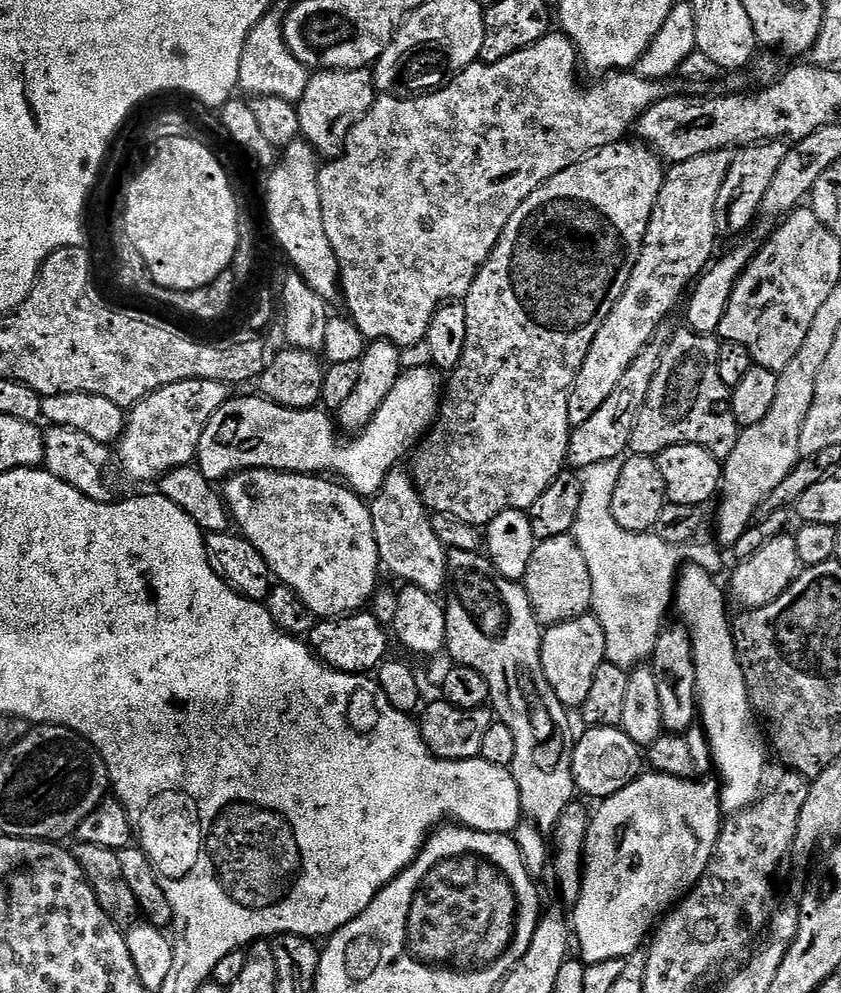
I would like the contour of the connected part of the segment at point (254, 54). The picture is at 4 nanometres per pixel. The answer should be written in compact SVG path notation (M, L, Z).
M276 10L269 11L268 15L254 26L254 30L248 35L248 41L244 43L242 58L239 62L239 87L252 93L252 96L274 96L281 100L298 102L303 96L310 77L309 69L297 61L297 58L288 49L288 43L284 39L284 20L276 13Z

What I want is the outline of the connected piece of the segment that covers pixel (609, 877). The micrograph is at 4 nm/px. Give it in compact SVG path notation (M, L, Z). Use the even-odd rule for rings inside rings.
M651 770L645 771L642 775L639 776L637 780L634 782L630 782L630 786L626 786L622 790L618 790L618 794L614 794L612 797L609 797L607 802L601 803L599 805L600 808L600 816L593 815L590 820L590 838L593 846L587 849L586 852L586 868L592 872L592 894L590 896L591 900L588 901L582 908L580 912L580 948L584 951L584 956L582 955L582 960L585 965L589 964L597 964L598 962L606 962L607 960L624 960L625 958L631 957L633 954L631 952L636 952L642 945L649 939L650 933L657 927L658 921L683 897L685 894L692 891L695 888L696 883L700 881L700 877L704 875L705 872L708 871L708 865L712 863L712 857L716 851L716 841L720 838L720 829L722 827L722 819L720 820L720 816L722 817L722 796L718 791L718 788L715 788L712 784L699 784L696 781L696 778L681 778L678 776L666 776L663 772L659 770Z

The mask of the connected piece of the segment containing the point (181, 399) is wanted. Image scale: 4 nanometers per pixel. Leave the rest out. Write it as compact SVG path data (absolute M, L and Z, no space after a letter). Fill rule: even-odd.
M183 380L150 394L134 405L127 413L124 431L118 441L120 464L125 474L132 480L156 480L159 476L167 477L175 468L189 467L195 461L210 418L227 400L233 399L234 391L230 385L222 380Z

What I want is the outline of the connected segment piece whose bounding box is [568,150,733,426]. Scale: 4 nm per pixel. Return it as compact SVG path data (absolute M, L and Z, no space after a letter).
M731 151L711 152L698 158L690 158L681 164L671 165L667 169L664 185L656 199L648 229L644 235L640 261L632 272L632 277L623 285L618 299L607 309L606 315L600 321L600 329L596 332L594 342L578 370L576 380L568 391L568 420L573 426L580 425L592 418L595 412L615 392L615 388L625 383L626 375L632 368L632 363L644 352L644 347L652 340L652 335L660 328L660 323L676 308L676 303L685 295L686 289L709 267L713 259L712 251L716 248L716 224L718 228L718 212L716 216L716 199L720 191L725 191L726 183L732 168Z

